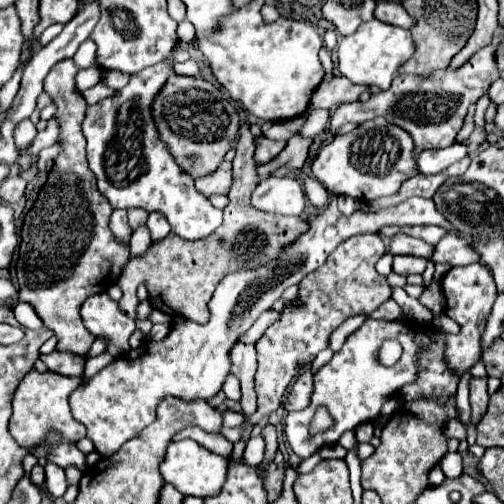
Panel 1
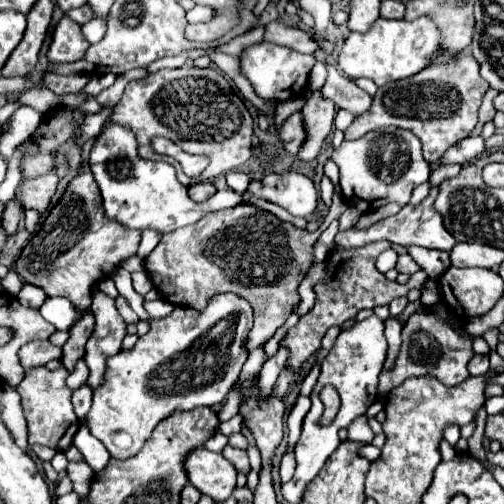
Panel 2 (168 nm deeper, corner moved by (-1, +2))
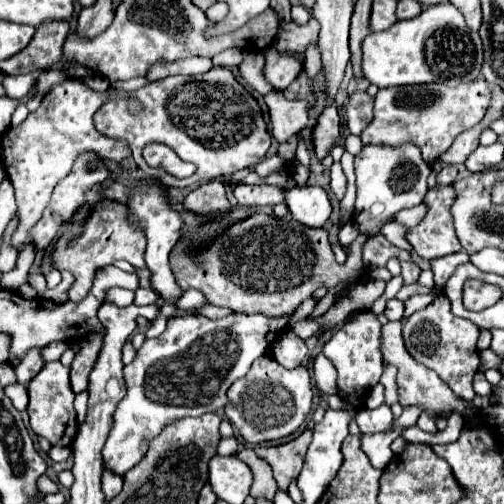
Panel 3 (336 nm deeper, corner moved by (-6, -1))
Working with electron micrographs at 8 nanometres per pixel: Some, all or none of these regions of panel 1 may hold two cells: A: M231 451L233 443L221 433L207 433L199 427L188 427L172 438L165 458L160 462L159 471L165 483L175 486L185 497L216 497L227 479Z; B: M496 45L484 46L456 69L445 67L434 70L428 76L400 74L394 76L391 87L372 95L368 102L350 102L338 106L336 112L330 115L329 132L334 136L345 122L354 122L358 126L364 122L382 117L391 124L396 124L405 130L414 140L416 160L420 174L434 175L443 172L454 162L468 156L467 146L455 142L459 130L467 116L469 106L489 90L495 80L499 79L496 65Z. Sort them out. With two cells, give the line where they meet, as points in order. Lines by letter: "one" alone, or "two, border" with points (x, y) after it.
A: two, border (172, 441), (192, 438), (210, 451), (223, 455), (228, 459)
B: two, border (455, 143), (437, 149), (424, 149), (416, 155)

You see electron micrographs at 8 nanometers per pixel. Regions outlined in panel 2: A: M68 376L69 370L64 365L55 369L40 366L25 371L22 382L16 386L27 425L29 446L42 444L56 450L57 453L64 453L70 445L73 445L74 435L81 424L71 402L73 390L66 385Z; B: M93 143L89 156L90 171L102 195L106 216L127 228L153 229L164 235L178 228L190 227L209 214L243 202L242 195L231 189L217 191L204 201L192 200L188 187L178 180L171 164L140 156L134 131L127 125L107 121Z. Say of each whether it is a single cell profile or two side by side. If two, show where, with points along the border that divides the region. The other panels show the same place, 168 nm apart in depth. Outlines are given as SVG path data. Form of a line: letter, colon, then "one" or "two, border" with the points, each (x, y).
A: one
B: one

